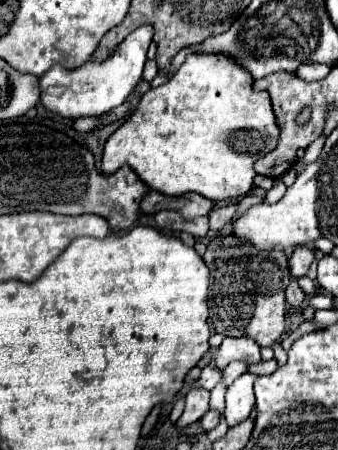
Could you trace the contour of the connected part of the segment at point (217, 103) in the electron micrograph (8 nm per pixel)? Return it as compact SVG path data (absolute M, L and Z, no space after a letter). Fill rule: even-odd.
M197 53L187 55L179 71L167 83L149 89L141 97L133 115L107 139L101 171L111 175L119 167L129 165L145 185L163 195L183 195L193 191L211 201L247 195L255 177L253 161L275 149L277 143L271 99L267 93L255 93L251 85L253 79L249 73L245 73L239 65L233 65L229 57Z

